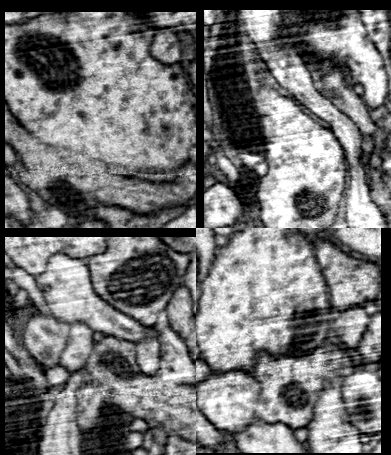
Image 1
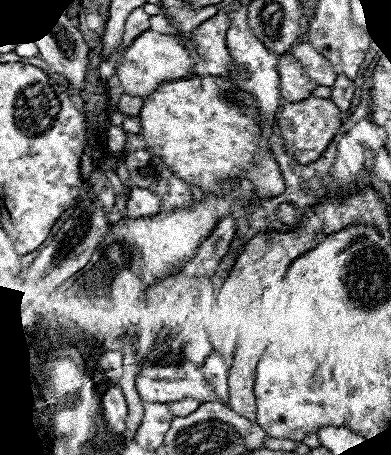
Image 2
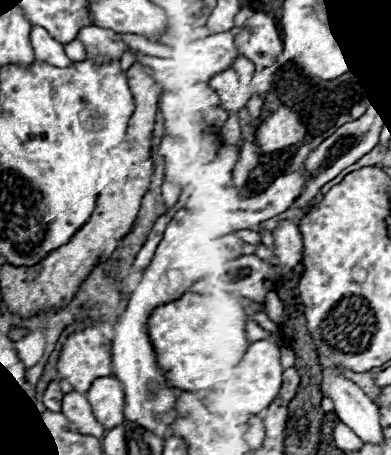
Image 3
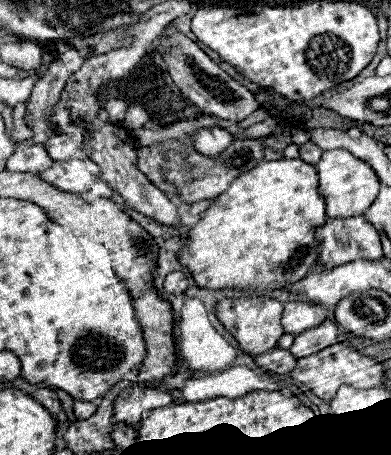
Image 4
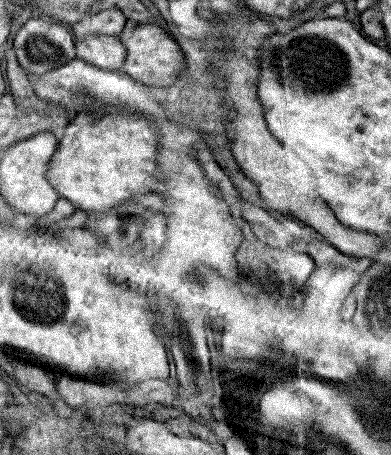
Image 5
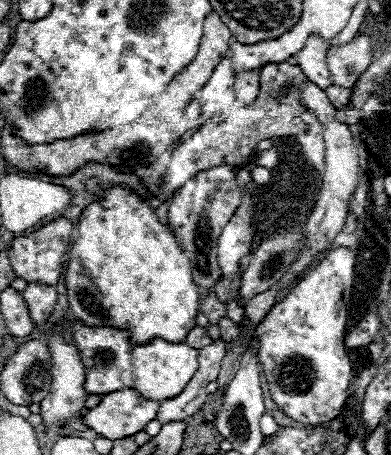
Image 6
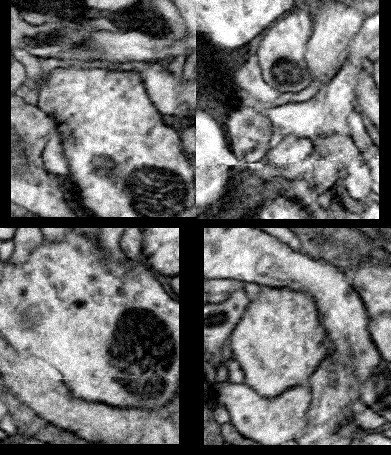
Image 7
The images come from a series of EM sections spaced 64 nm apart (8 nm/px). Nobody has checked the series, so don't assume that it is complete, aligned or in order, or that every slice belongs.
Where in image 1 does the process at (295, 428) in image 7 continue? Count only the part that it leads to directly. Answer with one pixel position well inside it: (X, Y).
(227, 399)

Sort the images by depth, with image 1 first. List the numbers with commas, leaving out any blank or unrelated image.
1, 6, 4, 2, 5, 3, 7

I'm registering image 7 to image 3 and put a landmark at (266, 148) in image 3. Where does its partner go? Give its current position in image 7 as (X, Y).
(129, 0)

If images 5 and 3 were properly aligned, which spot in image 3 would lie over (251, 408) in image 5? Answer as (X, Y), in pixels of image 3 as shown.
(341, 83)

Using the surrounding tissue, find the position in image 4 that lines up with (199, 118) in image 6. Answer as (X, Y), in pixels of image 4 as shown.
(89, 187)

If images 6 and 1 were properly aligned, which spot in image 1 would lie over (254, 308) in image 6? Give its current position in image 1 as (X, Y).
(353, 132)

